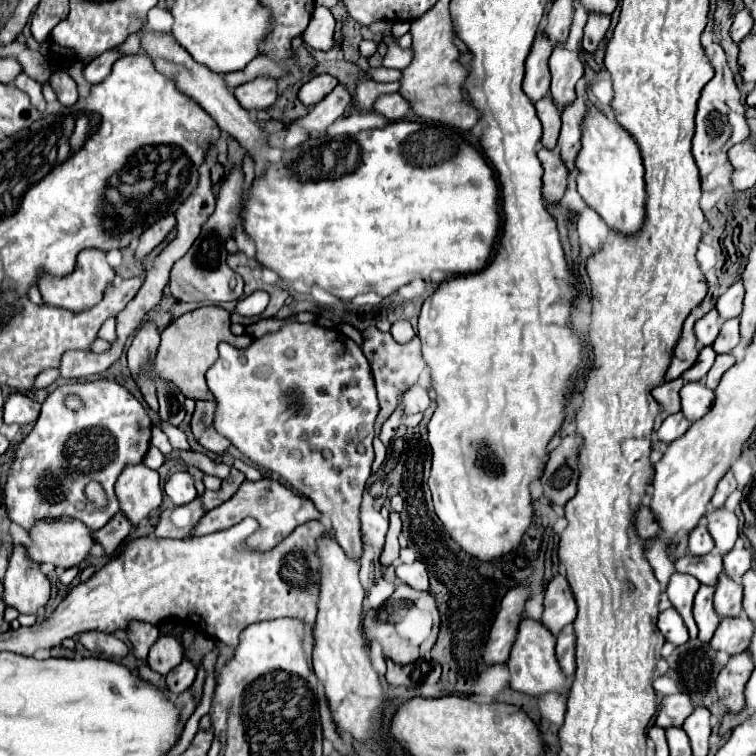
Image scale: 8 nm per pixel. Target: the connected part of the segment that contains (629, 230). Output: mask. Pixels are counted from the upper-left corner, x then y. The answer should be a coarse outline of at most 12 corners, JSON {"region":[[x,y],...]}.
{"region":[[583,120],[577,190],[611,230],[637,234],[647,192],[629,132]]}

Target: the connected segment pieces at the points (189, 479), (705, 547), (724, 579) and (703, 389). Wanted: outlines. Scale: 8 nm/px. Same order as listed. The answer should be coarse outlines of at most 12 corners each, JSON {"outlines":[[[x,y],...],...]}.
{"outlines":[[[175,472],[163,486],[175,506],[195,500],[189,472]],[[697,526],[689,536],[691,554],[709,554],[713,538],[707,526]],[[719,574],[715,610],[721,618],[739,616],[741,584]],[[701,380],[681,388],[681,410],[691,422],[703,418],[715,400]]]}

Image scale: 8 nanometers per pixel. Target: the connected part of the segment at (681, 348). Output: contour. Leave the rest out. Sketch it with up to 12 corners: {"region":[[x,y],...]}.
{"region":[[695,318],[685,322],[665,380],[679,378],[697,360]]}

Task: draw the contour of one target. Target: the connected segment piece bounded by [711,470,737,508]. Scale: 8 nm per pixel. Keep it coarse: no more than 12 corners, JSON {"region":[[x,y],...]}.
{"region":[[733,472],[719,480],[711,504],[721,508],[735,488],[737,482]]}

